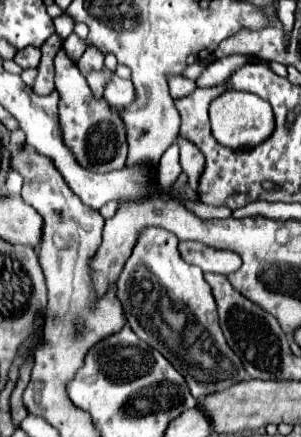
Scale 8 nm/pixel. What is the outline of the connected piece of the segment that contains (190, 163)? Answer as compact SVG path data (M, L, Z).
M178 138L178 146L180 146L180 166L188 174L188 186L198 194L199 178L202 176L202 172L204 172L204 156L188 140Z

